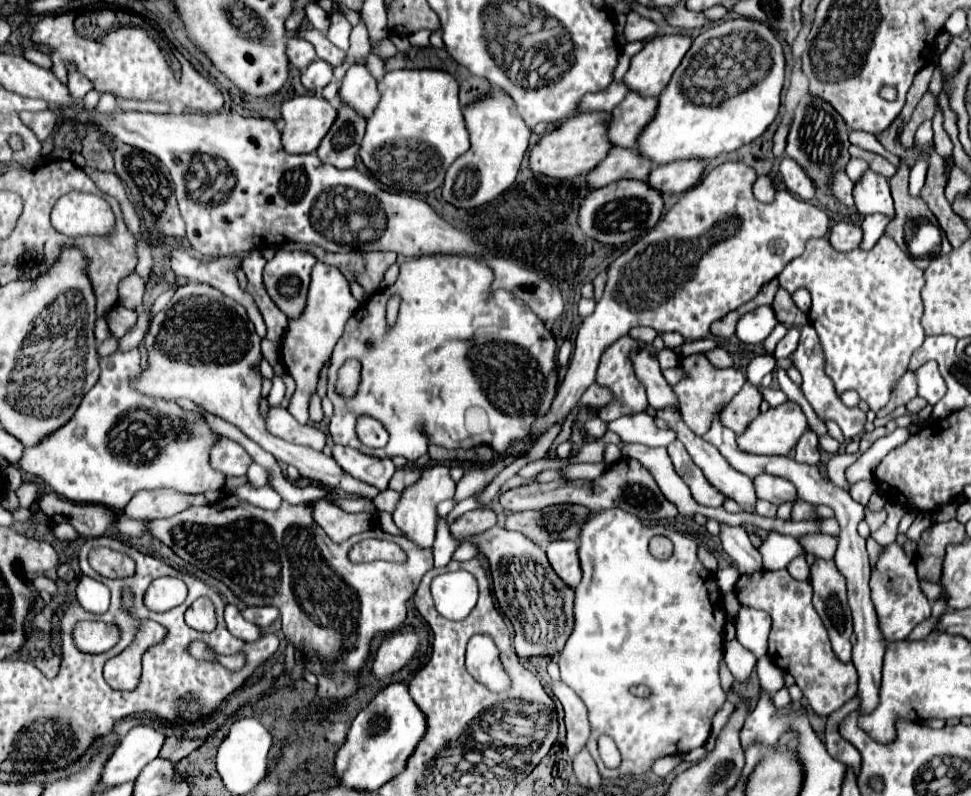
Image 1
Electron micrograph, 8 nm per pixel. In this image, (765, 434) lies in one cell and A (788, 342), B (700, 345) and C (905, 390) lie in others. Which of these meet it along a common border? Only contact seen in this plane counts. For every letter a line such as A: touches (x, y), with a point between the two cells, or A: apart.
A: apart
B: apart
C: apart

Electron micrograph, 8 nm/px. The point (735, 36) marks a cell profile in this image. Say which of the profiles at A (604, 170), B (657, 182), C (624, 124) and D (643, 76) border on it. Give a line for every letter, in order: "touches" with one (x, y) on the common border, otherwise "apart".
A: touches (645, 156)
B: touches (682, 159)
C: touches (650, 122)
D: touches (677, 66)

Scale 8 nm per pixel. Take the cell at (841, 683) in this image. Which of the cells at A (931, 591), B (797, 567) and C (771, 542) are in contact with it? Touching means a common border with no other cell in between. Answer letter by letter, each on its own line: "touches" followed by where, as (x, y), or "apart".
A: apart
B: touches (795, 578)
C: touches (775, 569)

